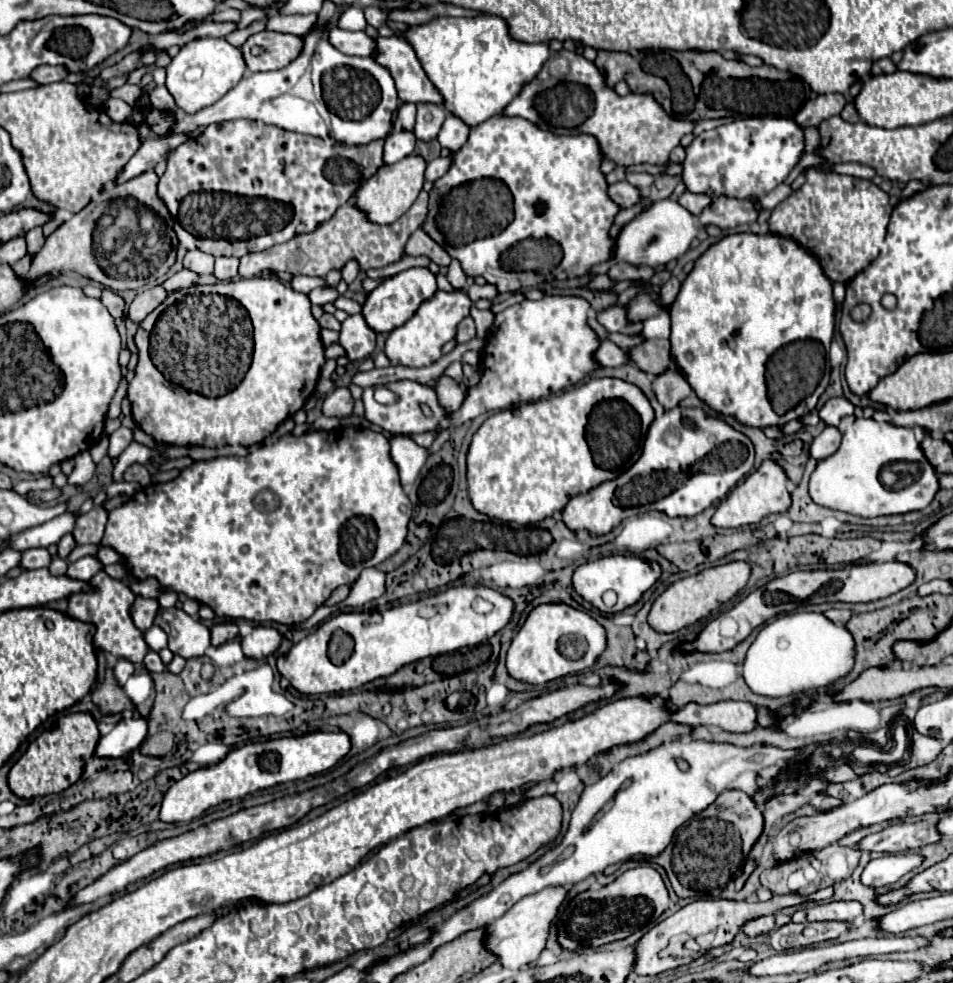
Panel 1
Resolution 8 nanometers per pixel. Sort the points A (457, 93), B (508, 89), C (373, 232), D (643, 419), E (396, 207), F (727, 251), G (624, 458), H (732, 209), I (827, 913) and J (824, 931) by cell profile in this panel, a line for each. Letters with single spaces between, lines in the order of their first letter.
A B
C
D G
E
F
H
I
J

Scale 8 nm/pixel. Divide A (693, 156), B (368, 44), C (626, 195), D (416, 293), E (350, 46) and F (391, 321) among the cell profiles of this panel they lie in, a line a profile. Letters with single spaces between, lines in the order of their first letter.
A
B E
C
D F

